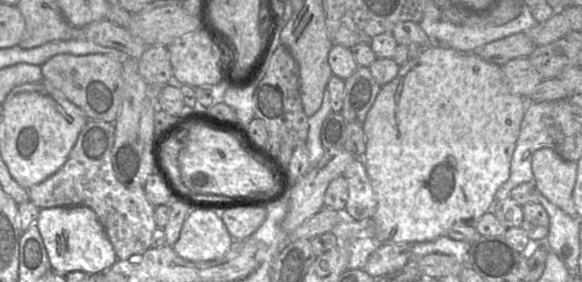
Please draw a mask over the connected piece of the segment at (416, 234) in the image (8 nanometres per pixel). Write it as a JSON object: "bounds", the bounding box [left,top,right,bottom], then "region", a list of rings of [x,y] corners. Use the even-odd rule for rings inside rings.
{"bounds":[362,46,528,244],"region":[[[428,46],[416,59],[399,66],[397,76],[381,89],[370,108],[363,129],[366,138],[366,151],[362,158],[372,184],[377,208],[372,216],[376,227],[376,239],[382,244],[420,243],[446,236],[448,230],[457,222],[476,223],[489,208],[498,189],[510,176],[511,160],[520,134],[521,123],[528,101],[514,94],[505,82],[501,66],[488,62],[474,53],[462,53],[453,49]]]}

